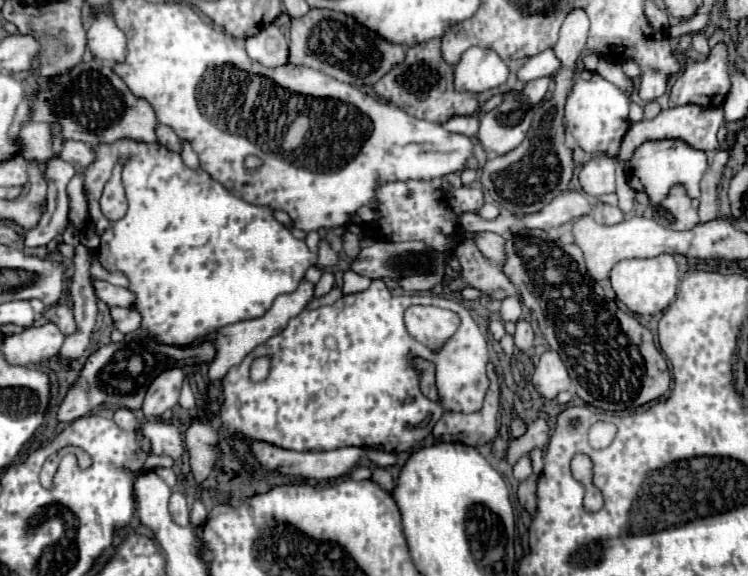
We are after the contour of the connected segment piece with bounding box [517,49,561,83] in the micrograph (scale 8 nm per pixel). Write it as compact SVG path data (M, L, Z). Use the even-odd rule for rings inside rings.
M545 49L543 53L531 57L521 69L519 69L519 79L521 81L533 81L539 77L549 77L553 75L557 69L561 69L561 61L555 57L553 49Z

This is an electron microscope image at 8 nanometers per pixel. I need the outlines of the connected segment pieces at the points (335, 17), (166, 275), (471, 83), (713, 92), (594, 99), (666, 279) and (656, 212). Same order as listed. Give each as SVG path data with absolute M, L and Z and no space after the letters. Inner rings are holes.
M309 9L309 13L305 13L303 17L291 19L289 37L289 63L319 69L321 73L327 73L329 77L355 87L373 85L405 57L403 45L389 43L375 31L359 25L355 17L335 13L331 9Z
M121 139L121 141L115 141L113 145L99 145L97 147L97 161L93 161L87 169L85 169L85 189L89 191L87 199L89 199L89 219L95 223L97 227L97 233L101 237L101 247L99 247L99 261L101 265L107 269L107 271L121 271L127 275L129 279L129 289L137 295L135 299L135 309L141 313L143 317L143 323L141 327L147 329L151 335L157 337L159 343L169 343L169 345L191 345L211 333L215 333L217 329L225 327L225 325L231 325L231 323L237 323L237 321L245 321L245 319L255 319L255 317L261 317L263 313L267 313L267 309L273 305L275 297L277 295L283 295L283 293L291 293L297 289L299 281L303 279L305 271L315 265L317 261L317 255L311 253L305 245L305 241L301 239L295 239L291 235L291 231L281 225L275 217L273 217L273 211L269 207L259 207L259 205L251 205L247 201L243 201L241 197L235 197L231 195L221 183L217 183L215 179L211 179L203 169L189 169L183 165L181 157L169 149L165 149L163 145L159 143L135 143L135 141L129 141L129 139ZM119 161L125 161L123 165L123 187L125 187L125 195L127 195L127 201L129 201L129 209L127 209L127 215L119 221L109 221L107 217L103 217L101 209L99 209L99 199L101 199L101 193L103 193L103 185L109 181L111 177L111 171L113 171L113 163L119 163Z
M471 47L455 65L455 89L481 93L503 85L509 77L507 63L491 49Z
M717 43L705 59L685 57L685 71L673 85L673 105L701 105L707 97L713 105L723 105L731 87L729 47Z
M581 71L575 75L575 85L567 97L565 105L565 125L573 135L577 145L593 155L605 153L617 157L621 141L629 129L629 99L601 75L591 71Z
M663 253L653 259L625 259L611 269L611 285L621 303L637 315L657 315L675 299L679 285L679 269L673 255Z
M673 187L669 197L653 207L653 217L659 225L673 231L687 231L699 223L697 209L691 205L683 187Z

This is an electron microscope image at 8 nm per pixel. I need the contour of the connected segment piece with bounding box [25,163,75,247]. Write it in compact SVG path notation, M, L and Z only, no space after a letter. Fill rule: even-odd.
M55 163L49 165L47 171L47 181L49 181L49 193L47 193L47 209L39 221L37 227L29 229L25 235L25 247L41 247L47 245L51 239L59 237L69 219L69 201L67 201L67 183L75 171L71 169L55 169Z

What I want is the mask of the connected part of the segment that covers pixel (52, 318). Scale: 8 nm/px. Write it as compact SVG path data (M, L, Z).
M53 305L53 307L47 307L45 313L39 317L37 325L45 325L45 323L55 323L63 335L71 335L75 333L77 325L75 325L75 319L73 319L73 311L67 307L67 305Z

